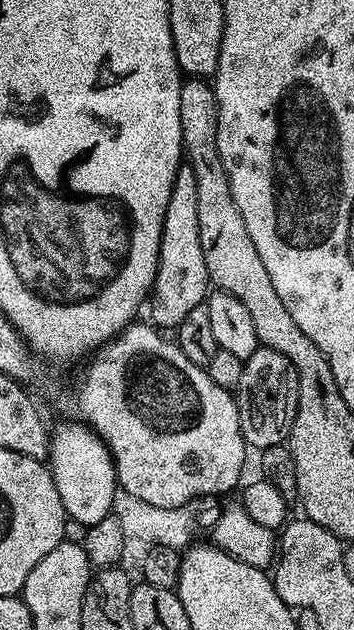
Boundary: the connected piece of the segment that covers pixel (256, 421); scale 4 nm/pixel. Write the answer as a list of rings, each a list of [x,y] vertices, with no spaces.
[[[263,345],[257,346],[255,353],[244,360],[242,381],[238,381],[234,398],[245,444],[257,449],[281,446],[294,425],[298,405],[298,373],[282,353]]]

